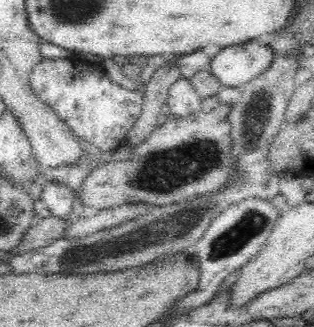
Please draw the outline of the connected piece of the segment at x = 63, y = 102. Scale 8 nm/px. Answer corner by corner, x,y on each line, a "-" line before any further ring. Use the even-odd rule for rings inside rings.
42,58
31,73
31,85
34,95
68,125
72,136
83,138
86,146
97,147
102,153
125,144
144,103
142,93
111,81
101,66
68,58

